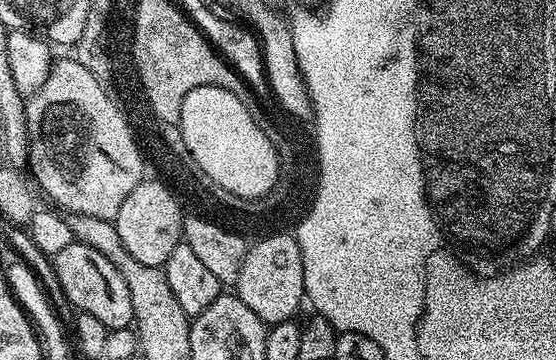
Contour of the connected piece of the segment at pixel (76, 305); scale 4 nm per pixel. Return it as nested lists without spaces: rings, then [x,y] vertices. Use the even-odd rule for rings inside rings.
[[[75,240],[68,244],[68,248],[53,255],[52,261],[59,287],[75,311],[96,316],[96,320],[100,320],[107,331],[125,330],[133,323],[132,296],[128,292],[128,286],[112,262],[96,252],[96,248]]]

